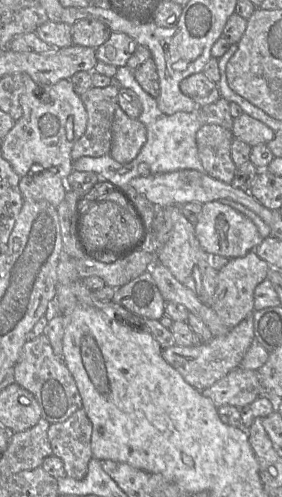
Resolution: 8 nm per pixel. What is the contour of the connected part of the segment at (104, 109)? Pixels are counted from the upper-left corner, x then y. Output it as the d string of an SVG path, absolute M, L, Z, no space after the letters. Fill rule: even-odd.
M116 85L91 87L80 95L87 111L87 126L72 150L73 162L82 156L102 157L109 155L112 144L112 122L118 106Z

